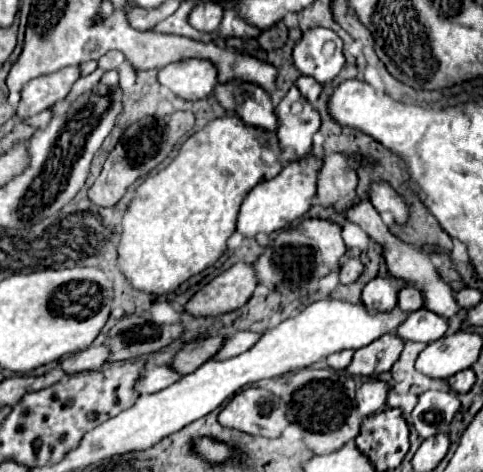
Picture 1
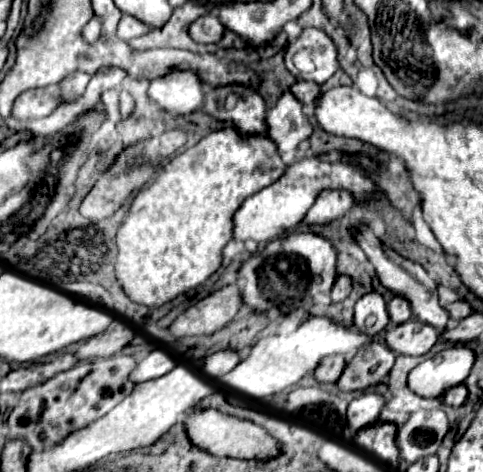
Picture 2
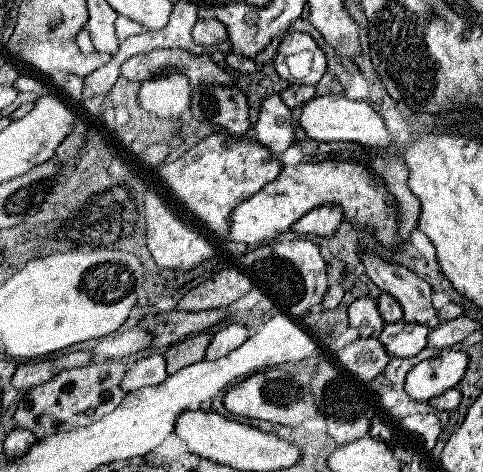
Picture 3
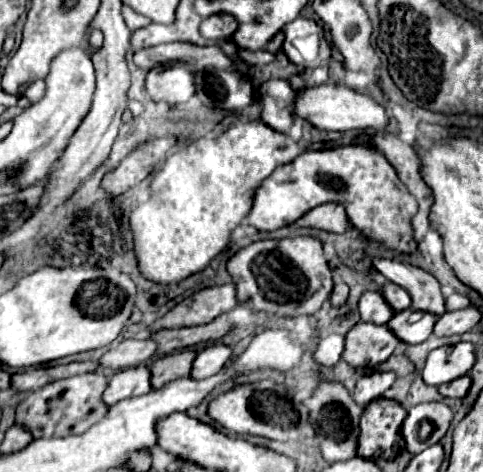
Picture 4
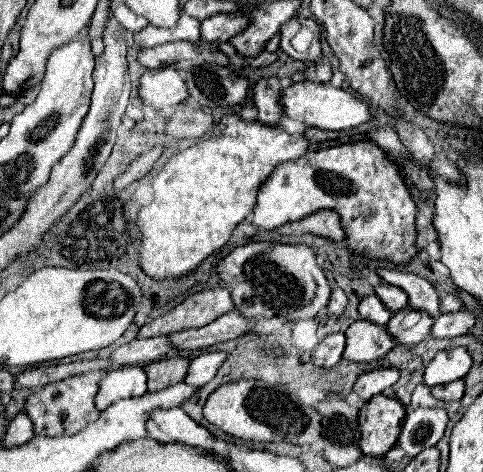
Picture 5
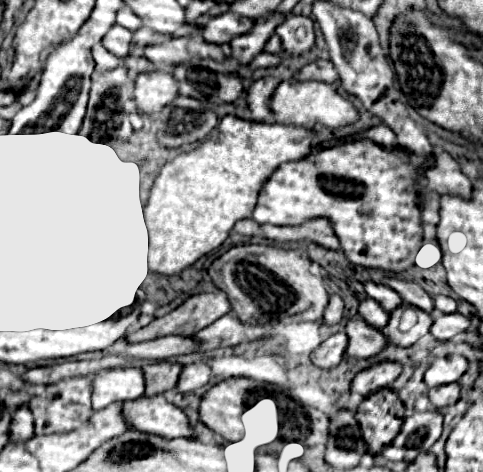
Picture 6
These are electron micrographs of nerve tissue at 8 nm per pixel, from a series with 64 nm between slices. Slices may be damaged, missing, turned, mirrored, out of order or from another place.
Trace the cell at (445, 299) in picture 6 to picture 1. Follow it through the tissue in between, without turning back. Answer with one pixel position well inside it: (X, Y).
(468, 298)

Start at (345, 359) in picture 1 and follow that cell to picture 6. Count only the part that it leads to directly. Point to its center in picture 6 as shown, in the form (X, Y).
(329, 355)

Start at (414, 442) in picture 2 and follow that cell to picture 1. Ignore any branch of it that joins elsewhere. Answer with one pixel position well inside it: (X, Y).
(435, 410)

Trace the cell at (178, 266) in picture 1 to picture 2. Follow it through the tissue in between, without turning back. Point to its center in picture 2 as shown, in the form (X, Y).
(172, 241)

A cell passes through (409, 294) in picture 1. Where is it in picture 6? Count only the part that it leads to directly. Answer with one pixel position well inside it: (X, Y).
(389, 300)

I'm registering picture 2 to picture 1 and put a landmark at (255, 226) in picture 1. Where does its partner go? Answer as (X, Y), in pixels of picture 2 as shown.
(249, 237)

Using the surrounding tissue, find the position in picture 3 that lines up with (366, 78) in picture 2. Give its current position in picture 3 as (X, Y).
(361, 82)

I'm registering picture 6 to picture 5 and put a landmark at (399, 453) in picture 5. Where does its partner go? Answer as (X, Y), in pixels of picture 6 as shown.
(399, 453)

